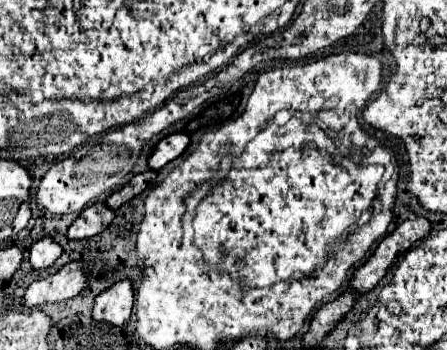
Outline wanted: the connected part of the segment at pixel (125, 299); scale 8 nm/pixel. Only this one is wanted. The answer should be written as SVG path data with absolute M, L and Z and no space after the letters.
M119 281L97 295L91 317L109 325L123 325L133 309L133 287L129 281Z

